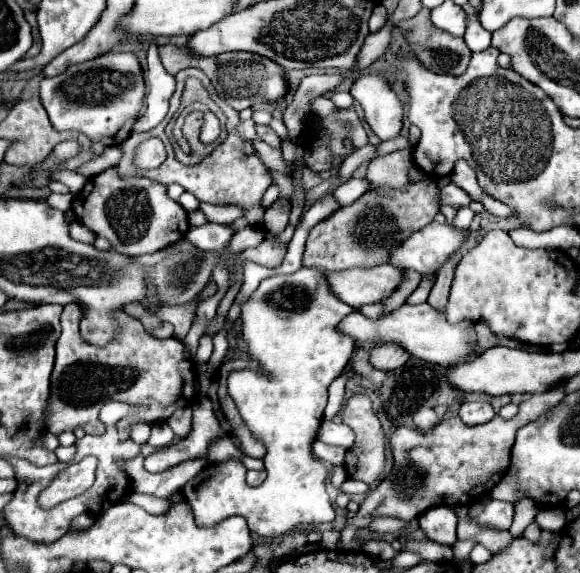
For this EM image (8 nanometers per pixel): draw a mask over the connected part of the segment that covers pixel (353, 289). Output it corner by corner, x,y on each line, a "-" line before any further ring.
376,266
368,270
346,270
346,272
328,272
330,286
340,300
348,302
352,308
362,304
374,304
388,298
402,282
404,270
396,266

